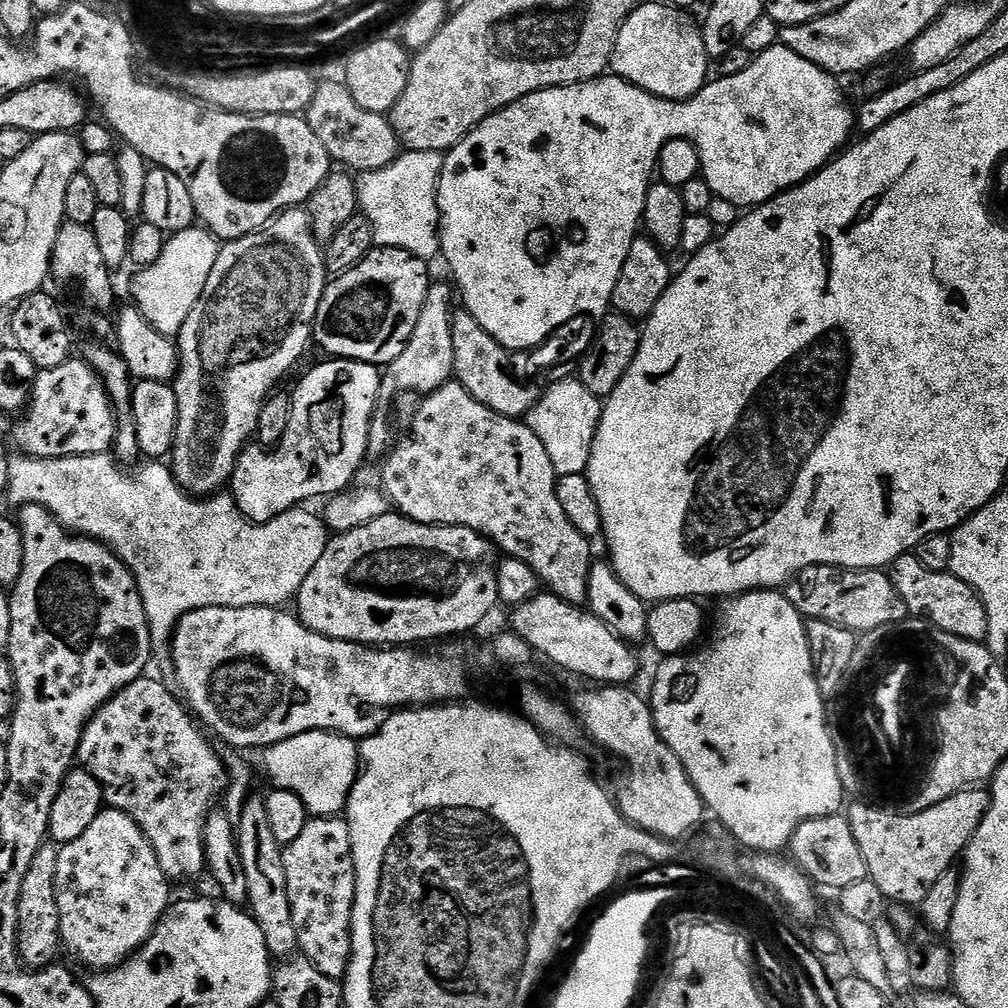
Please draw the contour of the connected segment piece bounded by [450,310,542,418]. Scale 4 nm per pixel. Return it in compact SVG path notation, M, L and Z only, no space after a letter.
M456 310L452 314L450 338L454 341L454 380L482 406L494 410L494 414L502 414L513 418L527 417L528 411L534 407L542 395L538 387L531 388L520 380L512 377L511 366L513 357L499 344L482 326L478 326L478 318L474 318L467 310Z

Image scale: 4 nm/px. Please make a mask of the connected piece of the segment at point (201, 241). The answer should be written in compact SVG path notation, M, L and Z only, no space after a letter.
M193 226L171 233L165 239L158 262L135 273L137 276L132 280L131 303L158 334L169 338L179 337L190 310L194 310L198 298L202 298L206 278L210 278L210 270L214 270L214 262L218 262L221 247L221 241L207 228Z

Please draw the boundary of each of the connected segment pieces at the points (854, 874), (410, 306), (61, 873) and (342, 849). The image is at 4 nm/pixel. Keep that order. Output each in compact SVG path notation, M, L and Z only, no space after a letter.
M844 814L810 818L802 822L792 835L790 856L796 867L802 869L813 885L821 889L824 887L839 890L868 879L866 858L862 858L862 850L858 850L854 830L850 830L850 822Z
M379 246L373 247L371 254L366 258L362 258L362 262L358 262L358 266L346 270L341 276L332 276L331 279L329 279L328 285L324 287L322 302L318 302L318 314L312 323L312 338L315 347L320 347L322 351L328 352L324 354L337 360L361 360L367 364L377 366L392 364L402 354L402 350L406 350L406 346L414 334L414 326L418 326L418 317L422 315L422 306L426 302L426 294L428 293L428 285L430 283L428 268L430 268L429 261L419 260L414 254L410 254L406 250L381 248Z
M105 807L98 814L98 818L94 818L94 822L90 822L90 827L79 838L74 838L74 842L65 844L60 848L58 862L60 865L56 875L56 893L58 894L58 914L60 915L60 939L63 947L74 959L81 960L86 967L92 968L88 970L111 970L117 968L119 964L124 963L132 953L137 952L151 938L157 922L160 921L162 914L168 909L170 903L170 897L168 897L170 881L164 875L162 866L158 866L158 858L154 854L146 834L142 834L138 822L134 822L134 818L130 818L125 812L119 812L117 808Z
M318 816L309 819L308 825L283 849L286 870L286 890L290 898L292 925L296 931L299 951L326 978L340 982L348 974L348 959L352 956L352 911L356 901L356 867L352 857L352 839L347 819L340 816Z

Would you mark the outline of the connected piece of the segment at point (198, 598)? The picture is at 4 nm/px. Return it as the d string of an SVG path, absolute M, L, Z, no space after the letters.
M106 452L102 454L90 454L89 456L71 456L70 458L46 458L45 460L19 454L9 455L8 491L6 493L6 499L13 504L13 509L16 510L26 507L27 504L42 506L61 526L63 526L63 528L68 529L69 533L78 536L86 536L90 540L97 540L99 544L104 544L106 547L111 548L117 558L132 571L132 577L136 579L136 585L140 591L140 597L144 603L146 618L150 626L154 668L160 671L157 673L159 680L162 682L162 686L166 686L166 690L175 693L179 693L181 689L179 676L176 673L176 667L172 661L172 634L176 631L177 622L179 622L187 612L193 612L199 608L274 608L287 605L284 603L286 603L287 600L289 603L289 601L295 597L296 593L300 591L302 582L306 582L310 570L314 570L314 566L318 566L318 558L322 558L322 554L326 550L330 539L330 533L328 528L324 525L323 519L321 519L317 513L315 516L314 513L307 512L307 507L297 506L286 510L282 514L265 519L263 524L254 524L240 513L240 507L236 505L236 499L230 494L213 494L207 498L189 496L188 493L181 488L180 483L172 477L171 467L169 467L167 463L144 462L129 470L127 467L121 466L118 463L115 455Z

